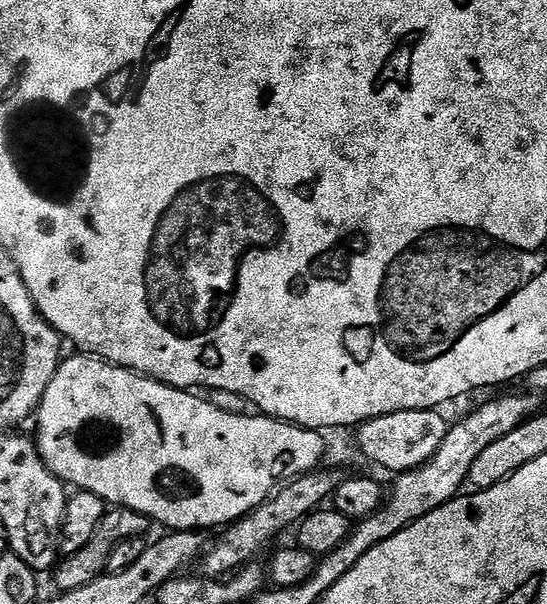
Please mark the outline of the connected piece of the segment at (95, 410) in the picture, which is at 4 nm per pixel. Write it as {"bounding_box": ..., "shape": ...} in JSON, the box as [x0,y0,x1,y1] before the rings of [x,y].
{"bounding_box":[34,353,324,531],"shape":[[[76,353],[73,359],[65,358],[61,362],[43,399],[40,400],[38,408],[40,420],[37,421],[36,432],[34,432],[36,445],[40,449],[40,456],[43,457],[45,465],[59,479],[63,479],[65,484],[72,486],[73,483],[73,488],[94,493],[102,497],[105,504],[134,509],[140,515],[145,515],[153,524],[161,523],[164,529],[172,531],[195,531],[205,529],[204,527],[223,529],[229,523],[235,523],[242,516],[251,513],[258,505],[265,503],[268,496],[277,490],[281,481],[306,475],[321,466],[324,449],[319,430],[297,427],[295,423],[284,423],[280,419],[273,419],[263,413],[255,415],[222,413],[222,409],[214,409],[214,405],[208,402],[207,398],[200,396],[199,399],[196,395],[199,394],[188,389],[168,387],[164,383],[157,383],[156,380],[146,375],[138,375],[126,367],[117,367],[114,363],[106,363],[87,353]]]}

